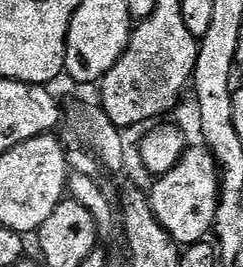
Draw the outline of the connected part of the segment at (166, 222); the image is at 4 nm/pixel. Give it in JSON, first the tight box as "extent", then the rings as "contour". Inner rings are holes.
{"extent":[148,145,220,248],"contour":[[[191,145],[183,152],[182,159],[167,174],[161,175],[158,182],[148,190],[150,207],[156,220],[178,243],[185,248],[193,242],[201,242],[214,229],[214,217],[218,214],[220,183],[218,166],[210,151],[201,145]]]}

